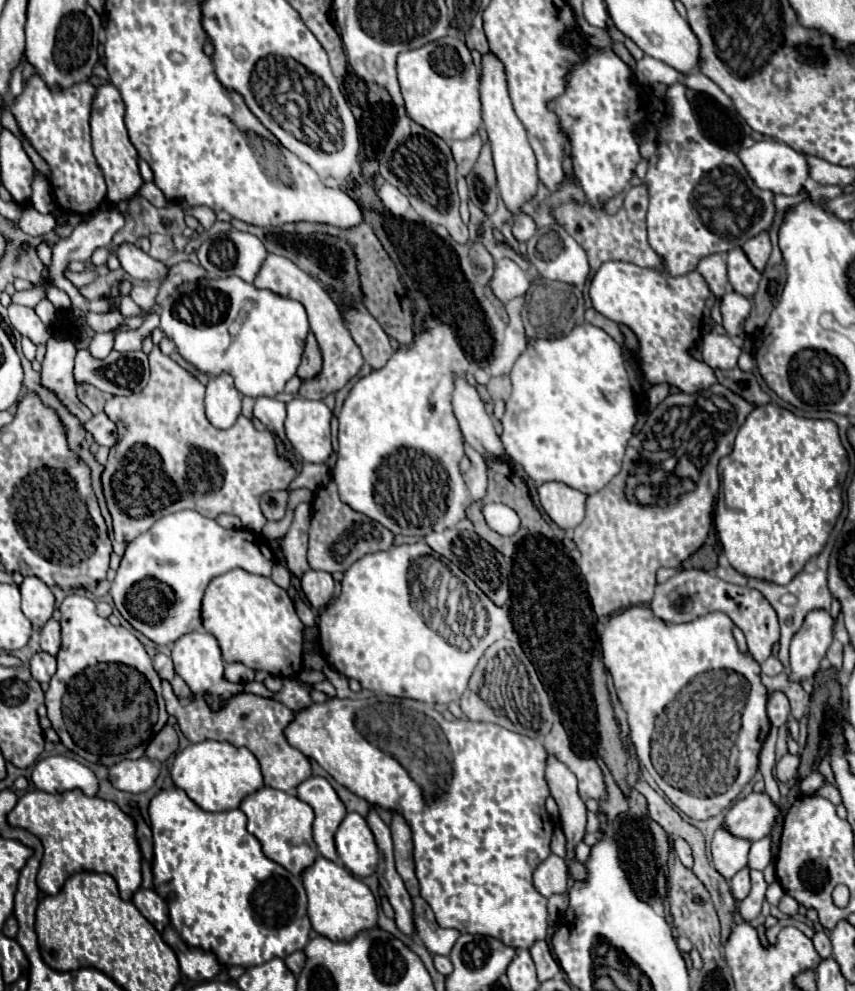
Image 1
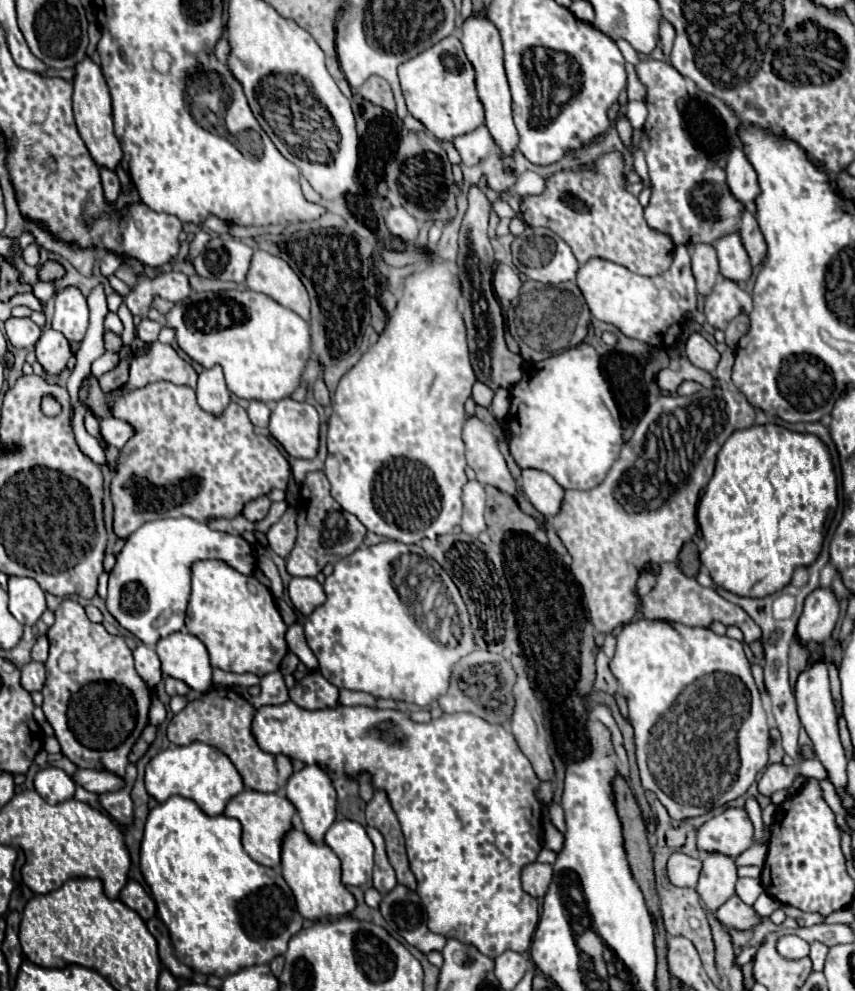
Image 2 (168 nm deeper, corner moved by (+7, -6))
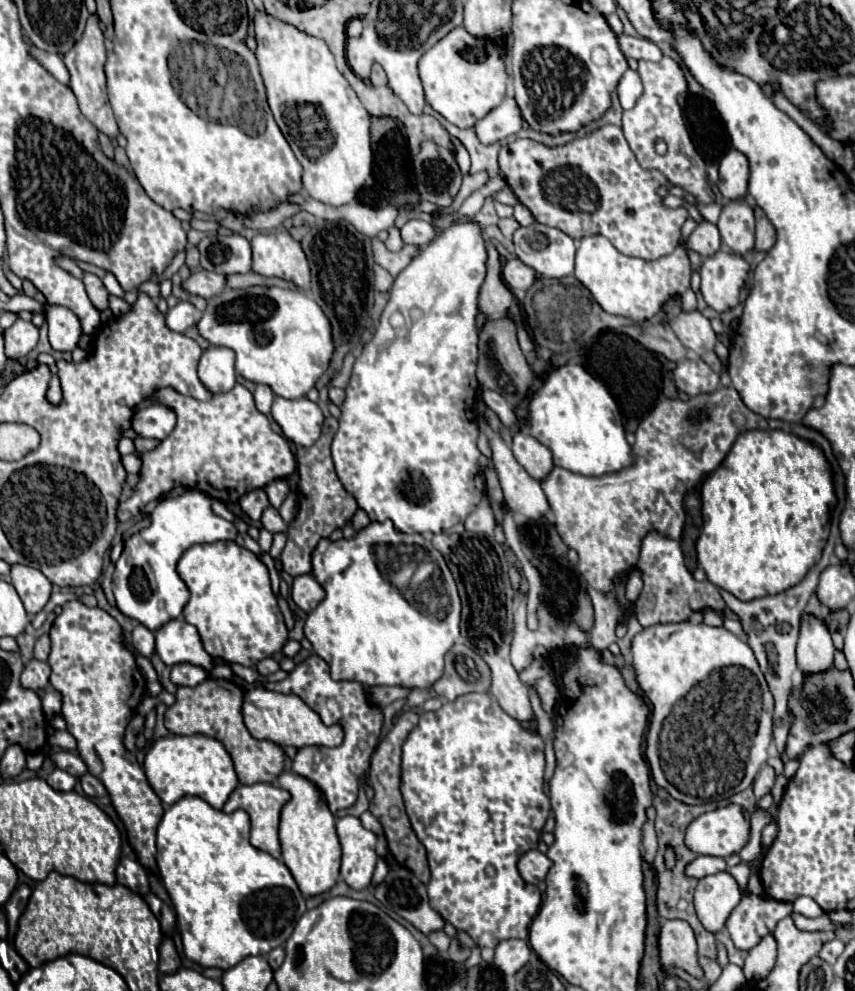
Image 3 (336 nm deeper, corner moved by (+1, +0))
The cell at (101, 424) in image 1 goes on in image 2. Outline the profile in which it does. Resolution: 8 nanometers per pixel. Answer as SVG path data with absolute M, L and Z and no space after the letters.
M116 418L100 420L100 436L102 436L102 442L108 446L122 448L128 442L130 434L132 434L130 426L126 426L126 422L122 422L122 420L116 420Z

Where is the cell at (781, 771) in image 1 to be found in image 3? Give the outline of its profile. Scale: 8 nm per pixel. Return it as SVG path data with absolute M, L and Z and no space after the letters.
M764 764L760 774L754 780L754 796L762 798L764 794L768 794L772 790L772 786L774 786L774 770L772 770L772 766Z

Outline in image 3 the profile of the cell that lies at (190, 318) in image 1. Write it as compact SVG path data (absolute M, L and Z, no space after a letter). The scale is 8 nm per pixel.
M252 286L246 290L226 288L222 294L208 300L208 308L198 322L198 332L214 346L232 348L236 352L236 372L254 384L270 386L272 392L282 398L306 396L308 390L314 388L316 380L328 370L334 356L330 320L322 308L300 290L284 290L276 286Z

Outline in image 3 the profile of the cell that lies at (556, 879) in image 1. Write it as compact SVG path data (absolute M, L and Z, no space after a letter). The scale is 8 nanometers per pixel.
M528 850L518 860L518 872L530 884L538 884L540 880L544 880L550 866L552 866L552 860L548 860L548 856L544 856L538 850Z

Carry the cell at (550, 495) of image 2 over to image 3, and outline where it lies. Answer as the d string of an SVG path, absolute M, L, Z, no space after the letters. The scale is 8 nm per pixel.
M514 432L512 452L516 460L524 466L524 470L536 480L542 480L554 466L550 450L526 432Z

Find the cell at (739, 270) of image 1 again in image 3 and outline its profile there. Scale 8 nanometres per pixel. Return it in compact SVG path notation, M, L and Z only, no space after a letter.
M728 200L718 218L722 240L732 252L746 254L754 248L754 210L746 200Z

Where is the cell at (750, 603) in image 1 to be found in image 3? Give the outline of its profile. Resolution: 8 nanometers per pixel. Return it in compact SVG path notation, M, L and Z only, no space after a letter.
M650 530L642 538L640 546L640 558L636 562L636 568L642 572L642 594L634 602L634 616L642 626L654 626L654 624L666 624L666 622L684 622L692 612L712 608L722 610L724 600L720 600L718 588L710 582L696 582L688 568L684 566L684 556L678 540L666 538L656 530Z

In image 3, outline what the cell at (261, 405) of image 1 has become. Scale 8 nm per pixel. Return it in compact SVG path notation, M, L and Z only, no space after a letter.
M258 384L256 390L254 390L254 400L256 400L256 408L262 414L270 414L270 406L272 406L272 400L274 400L274 392L270 390L270 386Z

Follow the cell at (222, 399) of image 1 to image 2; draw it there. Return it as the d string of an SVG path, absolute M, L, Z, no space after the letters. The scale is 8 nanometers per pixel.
M220 366L204 370L198 376L196 396L198 396L198 406L212 416L220 416L226 410L226 406L230 404L230 392L226 388Z

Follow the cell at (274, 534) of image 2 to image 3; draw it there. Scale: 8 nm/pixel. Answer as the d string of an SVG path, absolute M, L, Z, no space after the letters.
M268 506L268 508L264 510L264 514L262 514L260 522L262 522L262 526L264 526L268 532L272 532L272 534L276 534L276 532L284 532L284 530L286 530L284 520L280 518L278 510L276 510L276 508L272 508L272 506Z

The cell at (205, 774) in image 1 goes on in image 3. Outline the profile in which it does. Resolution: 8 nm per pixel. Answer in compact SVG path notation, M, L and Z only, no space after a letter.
M168 736L156 740L144 758L144 772L148 784L164 804L174 804L184 796L200 796L212 808L220 810L228 800L232 788L238 784L238 776L232 766L232 758L224 746L208 736Z

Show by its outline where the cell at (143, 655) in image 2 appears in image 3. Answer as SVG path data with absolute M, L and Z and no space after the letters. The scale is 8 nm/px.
M138 624L134 630L132 630L132 644L134 648L142 654L142 656L152 656L154 652L154 632L150 632L146 626Z

